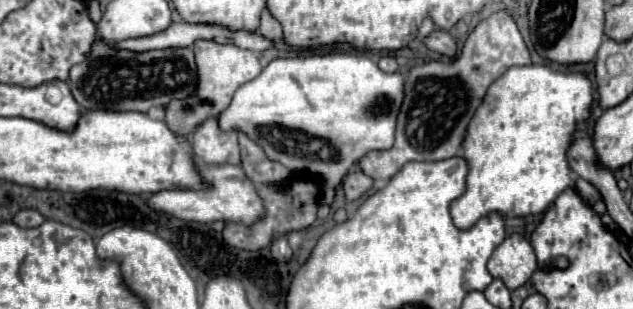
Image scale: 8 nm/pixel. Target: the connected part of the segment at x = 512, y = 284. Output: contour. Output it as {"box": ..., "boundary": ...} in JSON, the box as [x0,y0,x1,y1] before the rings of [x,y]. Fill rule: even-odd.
{"box":[488,233,536,291],"boundary":[[[514,233],[506,237],[492,253],[488,261],[488,271],[492,277],[504,281],[504,285],[512,291],[522,287],[530,275],[536,271],[536,255],[532,245],[522,235]]]}

